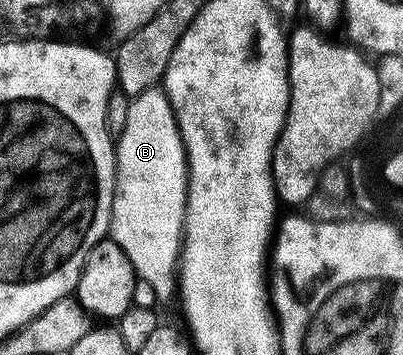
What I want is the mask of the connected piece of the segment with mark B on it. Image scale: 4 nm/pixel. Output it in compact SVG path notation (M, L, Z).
M163 88L147 89L134 99L127 112L126 125L116 146L116 195L123 197L157 197L168 201L176 197L176 205L120 205L112 206L111 240L126 251L126 259L134 267L139 280L150 283L157 302L164 303L177 296L178 266L184 244L184 212L188 202L188 157L184 154L184 144L180 138L180 128L172 110L172 104Z

